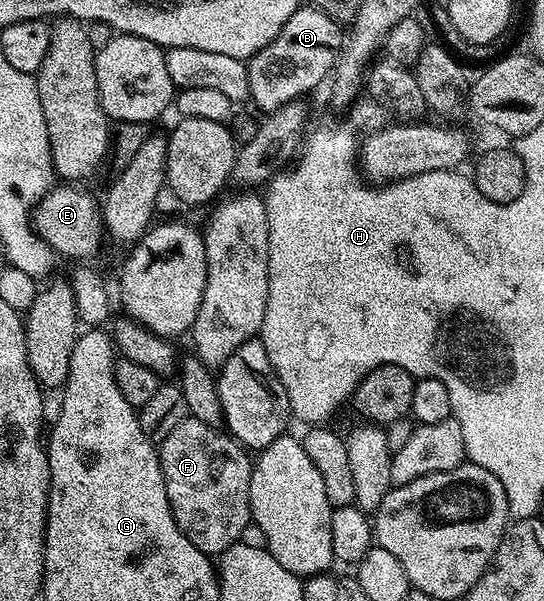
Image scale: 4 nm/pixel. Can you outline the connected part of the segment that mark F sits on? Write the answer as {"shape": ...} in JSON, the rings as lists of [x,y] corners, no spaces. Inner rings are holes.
{"shape":[[[188,418],[160,441],[158,461],[162,463],[162,477],[168,502],[180,530],[201,552],[221,554],[241,541],[244,526],[252,522],[250,515],[250,470],[252,456],[233,436],[202,421]]]}

